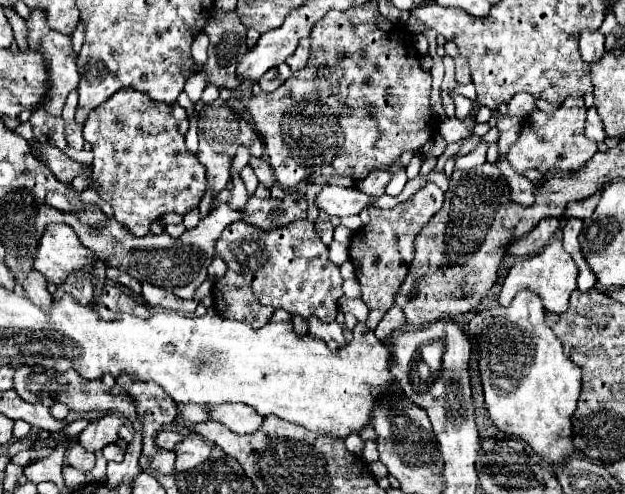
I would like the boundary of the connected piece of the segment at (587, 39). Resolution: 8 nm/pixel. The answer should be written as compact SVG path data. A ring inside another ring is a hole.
M583 30L581 38L579 38L581 58L585 62L595 62L605 52L603 44L605 44L605 36L599 30Z

